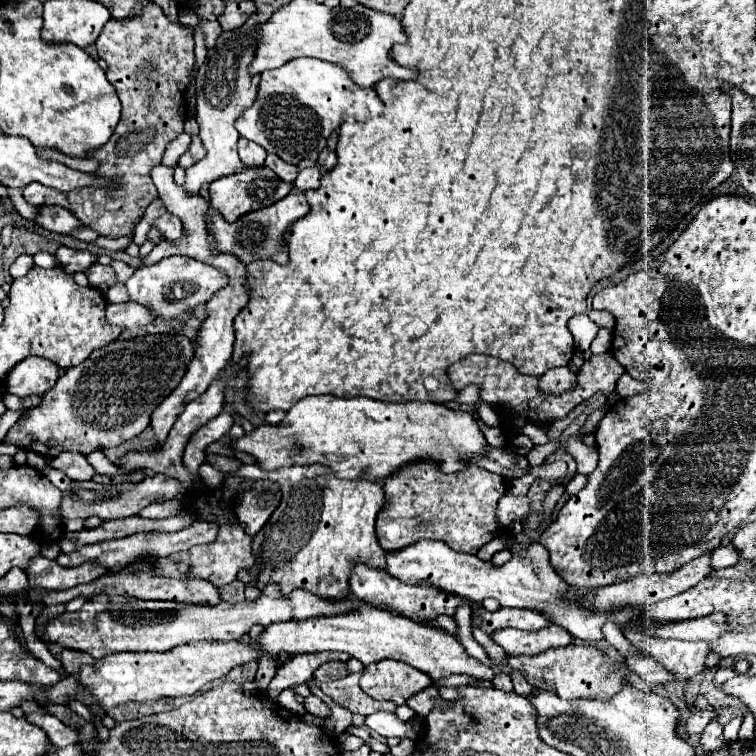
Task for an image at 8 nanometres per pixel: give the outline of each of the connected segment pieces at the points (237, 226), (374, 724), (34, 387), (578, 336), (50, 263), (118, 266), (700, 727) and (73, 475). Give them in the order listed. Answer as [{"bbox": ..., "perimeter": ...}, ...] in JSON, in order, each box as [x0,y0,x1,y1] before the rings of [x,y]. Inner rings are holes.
[{"bbox":[206,191,310,265],"perimeter":[[[292,191],[290,197],[284,197],[276,201],[274,205],[256,209],[246,213],[244,217],[238,217],[238,221],[224,221],[216,209],[208,207],[206,211],[206,227],[208,233],[214,237],[214,245],[218,253],[232,253],[236,255],[244,265],[252,263],[256,259],[272,259],[280,265],[288,263],[288,247],[286,247],[286,231],[302,217],[306,217],[310,211],[310,205],[306,203],[306,197],[302,191]]]},{"bbox":[364,711,420,739],"perimeter":[[[378,711],[376,715],[366,717],[364,723],[368,729],[376,731],[382,737],[400,737],[400,739],[408,737],[408,739],[416,739],[416,735],[420,731],[420,725],[416,725],[412,729],[408,723],[400,721],[394,713],[384,713],[384,711]]]},{"bbox":[4,357,60,399],"perimeter":[[[26,357],[8,371],[4,387],[8,393],[14,393],[24,399],[32,395],[44,395],[56,385],[58,377],[60,369],[52,361],[44,357]]]},{"bbox":[570,313,598,351],"perimeter":[[[582,313],[582,315],[576,315],[570,319],[570,331],[574,335],[576,349],[586,351],[586,349],[590,349],[590,343],[598,333],[598,325],[588,317],[588,313]]]},{"bbox":[33,251,58,269],"perimeter":[[[40,251],[36,253],[33,256],[33,260],[36,266],[45,269],[50,269],[58,266],[55,256],[45,251]]]},{"bbox":[112,261,136,281],"perimeter":[[[112,261],[112,267],[116,269],[116,275],[120,277],[118,281],[126,281],[134,271],[136,271],[136,267],[132,267],[132,265],[128,265],[128,263],[124,263],[124,261]]]},{"bbox":[686,709,716,735],"perimeter":[[[714,709],[694,711],[692,717],[686,721],[686,731],[688,731],[688,735],[700,735],[714,717],[716,717],[716,711],[714,711]]]},{"bbox":[50,451,96,479],"perimeter":[[[70,451],[60,453],[58,457],[52,459],[50,465],[64,471],[70,479],[92,479],[96,473],[82,453],[70,453]]]}]

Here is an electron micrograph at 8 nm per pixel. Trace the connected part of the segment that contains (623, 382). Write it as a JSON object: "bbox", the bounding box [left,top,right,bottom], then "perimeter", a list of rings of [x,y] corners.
{"bbox":[616,373,646,397],"perimeter":[[[622,373],[622,375],[620,375],[620,381],[618,381],[618,385],[616,385],[616,393],[618,393],[620,397],[638,395],[638,393],[642,393],[642,391],[646,391],[644,383],[632,379],[628,373]]]}

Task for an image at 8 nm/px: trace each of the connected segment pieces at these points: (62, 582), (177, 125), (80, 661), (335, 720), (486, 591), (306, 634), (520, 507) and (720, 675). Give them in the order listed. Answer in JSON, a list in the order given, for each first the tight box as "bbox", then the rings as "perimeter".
[{"bbox":[26,555,108,591],"perimeter":[[[36,555],[26,569],[28,575],[28,585],[38,585],[44,591],[60,591],[68,587],[76,587],[80,583],[90,583],[96,577],[104,575],[108,569],[96,563],[84,563],[80,567],[72,569],[62,569],[56,561],[46,559],[42,555]]]},{"bbox":[22,3,194,239],"perimeter":[[[150,3],[138,19],[124,19],[124,21],[110,19],[104,25],[100,37],[96,39],[96,49],[98,49],[98,55],[108,63],[106,77],[112,77],[112,85],[122,101],[122,117],[114,129],[110,141],[106,145],[102,145],[100,149],[90,151],[88,157],[94,157],[98,161],[98,171],[94,175],[100,179],[108,179],[112,185],[84,187],[84,189],[78,187],[68,193],[62,193],[58,189],[52,189],[52,187],[40,185],[40,183],[30,183],[22,189],[22,195],[34,207],[36,205],[66,207],[86,227],[94,229],[96,233],[100,233],[104,237],[116,239],[116,237],[128,235],[132,231],[136,217],[140,217],[144,213],[144,209],[150,205],[150,201],[156,197],[156,187],[150,179],[150,171],[152,171],[152,167],[162,163],[166,145],[182,133],[182,125],[186,119],[184,91],[186,91],[186,85],[190,81],[190,73],[194,67],[194,37],[192,37],[192,31],[184,29],[182,25],[172,23],[156,3],[154,5]]]},{"bbox":[46,641,96,673],"perimeter":[[[46,641],[46,645],[48,645],[48,651],[50,651],[56,659],[62,661],[66,673],[76,673],[82,665],[86,665],[86,663],[96,663],[96,659],[94,659],[92,655],[84,653],[84,651],[74,651],[74,649],[62,647],[62,645],[54,643],[54,641]]]},{"bbox":[308,680,353,736],"perimeter":[[[313,680],[308,682],[311,693],[325,701],[331,709],[331,716],[324,722],[323,728],[328,735],[340,736],[352,725],[353,714],[348,709],[334,703],[330,697],[324,694]]]},{"bbox":[386,539,644,641],"perimeter":[[[424,539],[418,543],[412,543],[404,549],[396,549],[392,553],[386,553],[386,567],[392,577],[398,577],[404,583],[418,583],[428,581],[430,585],[468,597],[470,601],[484,601],[484,599],[496,599],[502,607],[524,607],[524,609],[536,609],[540,613],[546,613],[550,621],[564,627],[568,633],[572,633],[578,639],[584,641],[598,641],[602,639],[602,625],[606,621],[614,621],[616,625],[624,627],[632,621],[644,607],[630,607],[626,611],[612,611],[612,613],[596,613],[588,609],[580,609],[578,605],[568,601],[568,595],[582,595],[593,588],[578,588],[566,585],[558,573],[552,569],[548,561],[548,551],[540,543],[532,543],[530,549],[524,555],[514,555],[506,565],[494,567],[492,563],[480,561],[476,555],[458,553],[450,549],[442,541]]]},{"bbox":[258,609,494,681],"perimeter":[[[362,609],[362,611],[352,611],[352,613],[344,613],[336,617],[316,617],[316,619],[306,619],[306,621],[274,623],[264,629],[258,643],[260,643],[260,649],[270,657],[282,651],[292,653],[292,655],[318,653],[318,651],[344,651],[350,657],[356,657],[358,661],[362,661],[364,665],[370,665],[382,659],[396,659],[424,671],[434,681],[448,677],[452,673],[472,675],[480,681],[492,681],[494,677],[494,669],[470,657],[464,651],[462,643],[456,641],[456,637],[440,629],[426,627],[412,619],[404,619],[400,615],[392,615],[380,609]]]},{"bbox":[498,493,530,527],"perimeter":[[[506,493],[498,503],[498,519],[500,519],[502,527],[506,527],[514,521],[524,521],[528,513],[530,513],[530,505],[528,505],[526,495]]]},{"bbox":[714,665,738,689],"perimeter":[[[720,665],[718,669],[716,669],[716,675],[714,675],[714,687],[716,689],[720,689],[720,685],[724,683],[724,681],[728,681],[728,679],[732,679],[732,677],[736,677],[738,673],[736,673],[736,669],[726,669],[724,665]]]}]

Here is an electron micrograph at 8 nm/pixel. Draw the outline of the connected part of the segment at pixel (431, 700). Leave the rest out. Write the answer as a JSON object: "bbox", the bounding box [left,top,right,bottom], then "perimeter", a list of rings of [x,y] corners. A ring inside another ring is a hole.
{"bbox":[406,685,444,717],"perimeter":[[[430,685],[428,689],[412,695],[412,699],[406,701],[408,707],[412,707],[420,717],[426,717],[434,707],[444,707],[444,701],[438,695],[438,689],[434,685]]]}

